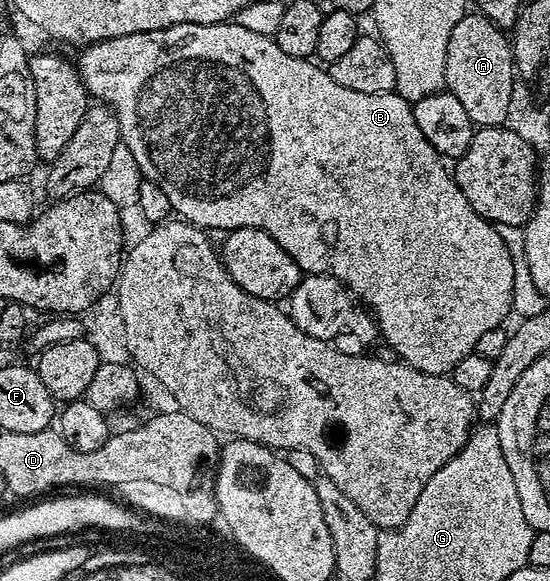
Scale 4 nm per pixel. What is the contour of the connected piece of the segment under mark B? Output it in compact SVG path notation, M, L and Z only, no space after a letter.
M236 22L173 24L160 30L124 34L120 38L87 44L79 52L82 53L76 59L76 67L87 93L116 114L120 122L121 144L132 150L132 158L136 158L136 166L140 166L143 177L156 182L156 186L168 194L171 209L181 219L203 230L255 228L264 230L264 234L272 234L303 274L336 278L372 310L381 339L386 339L387 346L395 352L391 353L401 363L433 376L453 373L456 362L474 352L481 336L488 334L488 330L503 327L502 319L511 315L513 262L504 238L500 238L495 225L468 206L468 198L464 198L447 161L439 156L432 142L424 138L420 126L416 126L411 101L397 92L360 94L360 90L347 90L340 86L340 82L332 82L329 71L313 59L292 58L284 54L271 37L244 30L244 26Z

